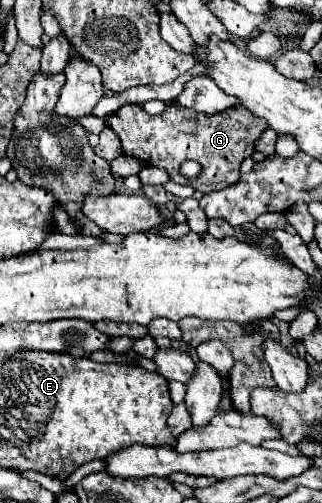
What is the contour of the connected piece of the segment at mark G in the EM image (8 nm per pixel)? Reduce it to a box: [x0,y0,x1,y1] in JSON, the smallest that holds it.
[109,105,267,193]

